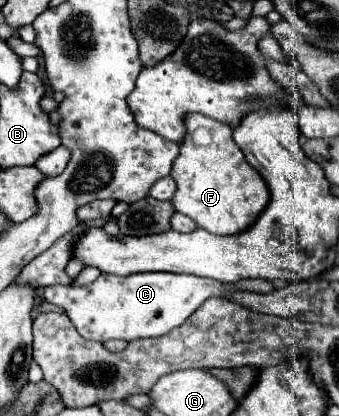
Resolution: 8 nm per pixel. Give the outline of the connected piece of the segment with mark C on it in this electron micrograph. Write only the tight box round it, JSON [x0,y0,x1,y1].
[44,272,274,340]

